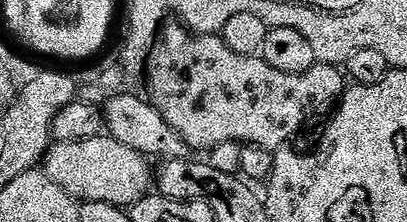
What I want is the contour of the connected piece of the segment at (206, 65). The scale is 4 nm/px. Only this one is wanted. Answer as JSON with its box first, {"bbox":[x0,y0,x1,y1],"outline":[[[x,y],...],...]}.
{"bbox":[146,22,346,150],"outline":[[[168,22],[161,27],[152,49],[148,51],[146,96],[158,114],[192,150],[211,150],[220,143],[257,144],[273,150],[285,147],[291,141],[288,139],[307,122],[311,112],[326,107],[332,99],[335,101],[343,97],[346,91],[345,73],[335,64],[318,62],[302,74],[286,74],[282,70],[274,70],[274,66],[260,56],[234,54],[234,50],[226,46],[223,35],[201,34],[195,30],[187,32],[183,23],[175,23]]]}

